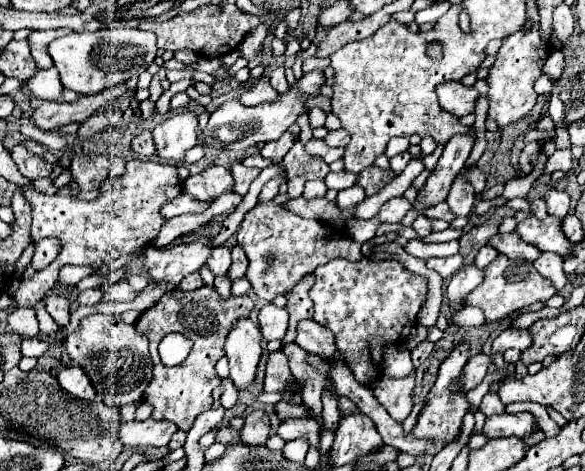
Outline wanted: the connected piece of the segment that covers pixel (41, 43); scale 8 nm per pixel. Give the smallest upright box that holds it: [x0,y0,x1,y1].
[27,29,72,69]

